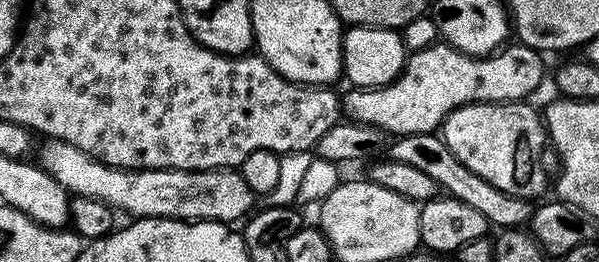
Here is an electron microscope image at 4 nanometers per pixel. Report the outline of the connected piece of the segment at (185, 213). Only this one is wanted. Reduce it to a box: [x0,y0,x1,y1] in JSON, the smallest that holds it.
[39,138,255,224]

